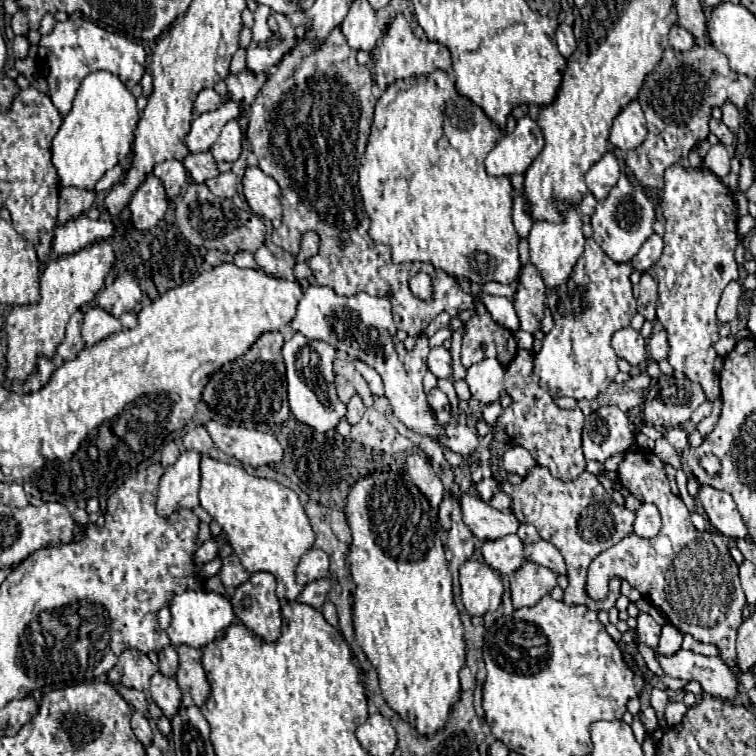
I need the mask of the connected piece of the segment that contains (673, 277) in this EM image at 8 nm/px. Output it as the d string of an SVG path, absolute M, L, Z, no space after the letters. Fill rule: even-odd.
M675 164L671 168L667 168L665 172L665 188L663 188L663 200L661 200L661 210L663 210L663 216L665 216L665 248L663 248L663 254L661 258L655 262L653 266L653 274L657 276L657 282L659 282L659 300L657 300L657 320L659 324L665 328L667 332L667 338L669 338L669 364L683 372L691 382L697 382L703 386L705 394L709 400L715 400L719 396L719 380L715 378L715 372L713 372L713 362L717 358L717 352L715 352L715 342L719 340L719 320L717 320L717 304L719 304L719 298L721 298L721 292L723 288L731 282L731 280L737 280L737 262L735 262L735 246L737 246L737 210L735 210L735 200L733 200L733 194L727 190L727 186L711 172L699 172L699 170L685 170L683 166Z

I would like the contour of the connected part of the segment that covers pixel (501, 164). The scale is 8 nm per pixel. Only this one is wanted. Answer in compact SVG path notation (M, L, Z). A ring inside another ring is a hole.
M529 116L521 118L513 134L503 136L497 146L485 158L485 170L489 176L513 176L525 174L535 156L543 150L543 132Z

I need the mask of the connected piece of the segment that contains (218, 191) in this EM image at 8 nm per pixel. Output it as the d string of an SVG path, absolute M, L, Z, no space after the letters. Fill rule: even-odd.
M223 172L223 174L207 180L205 184L219 198L231 198L237 192L237 176L233 172Z

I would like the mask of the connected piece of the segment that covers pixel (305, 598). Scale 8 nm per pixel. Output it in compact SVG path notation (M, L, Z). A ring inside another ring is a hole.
M327 578L315 580L315 582L307 584L307 586L301 590L301 594L297 596L297 600L299 600L299 602L305 602L305 604L311 604L313 608L321 610L321 606L323 606L325 600L327 600L329 588L331 588L331 584L329 584Z

